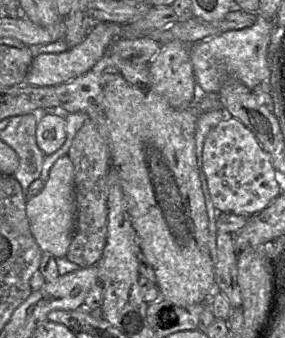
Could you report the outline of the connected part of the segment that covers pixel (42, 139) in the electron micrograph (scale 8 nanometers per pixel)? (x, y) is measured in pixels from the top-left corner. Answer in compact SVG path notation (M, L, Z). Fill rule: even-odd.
M44 114L36 125L36 143L45 155L56 152L65 142L65 119L54 114Z

